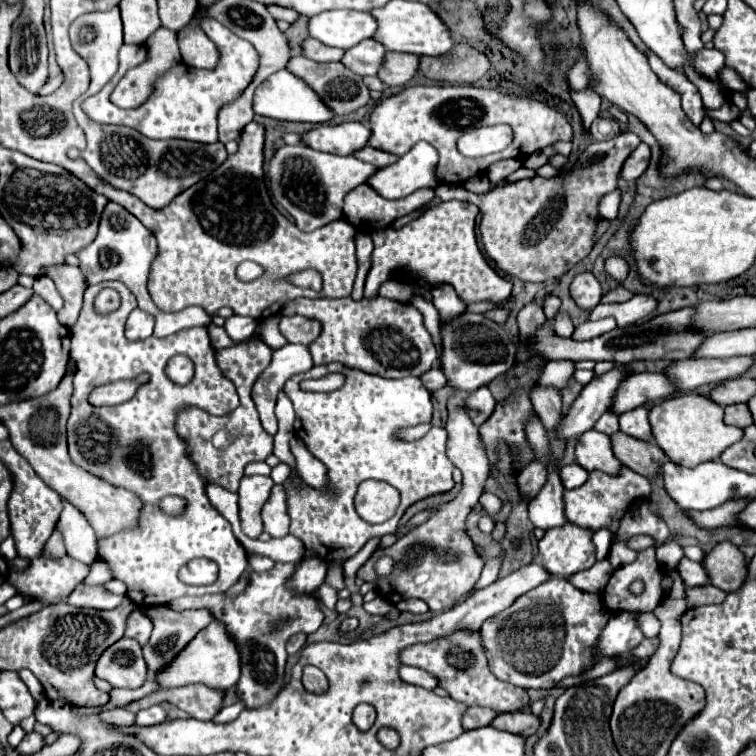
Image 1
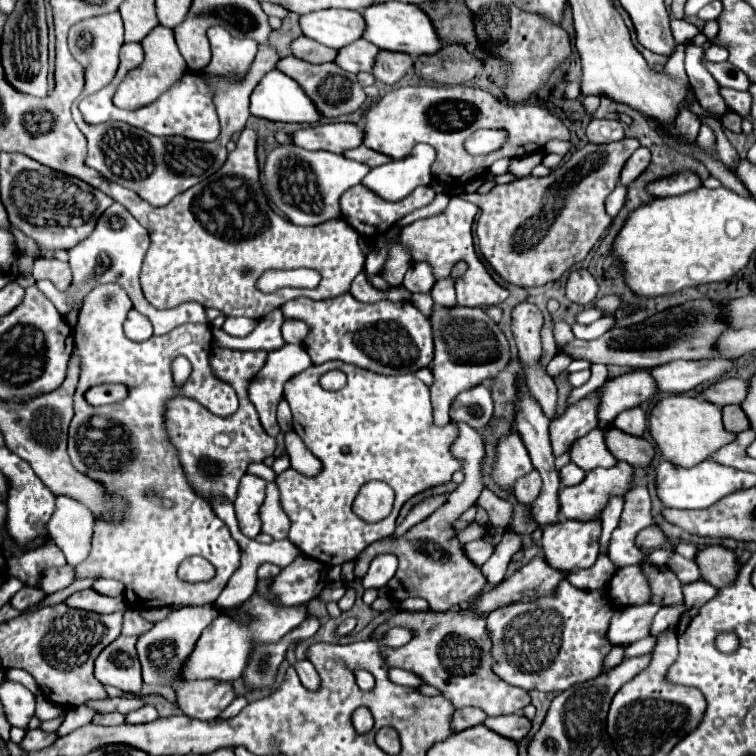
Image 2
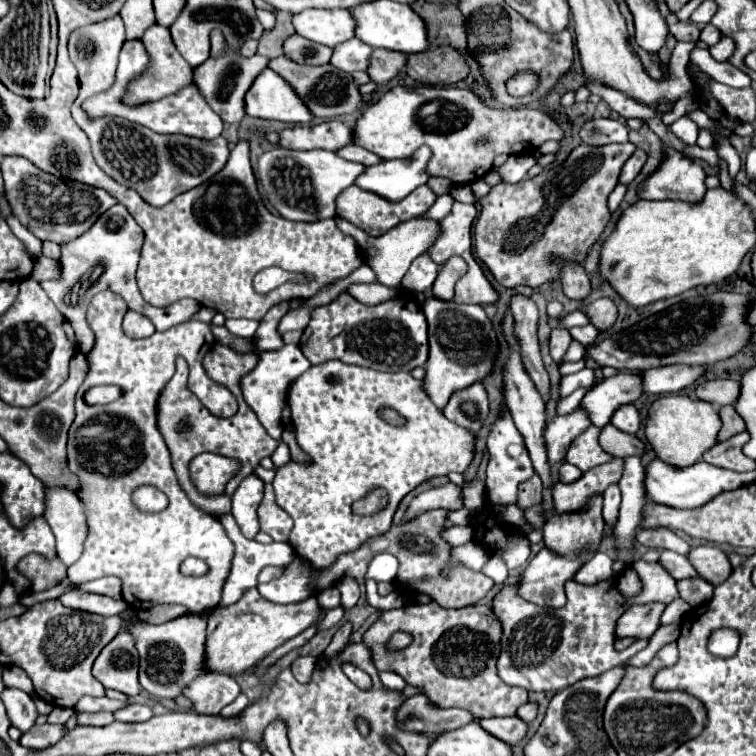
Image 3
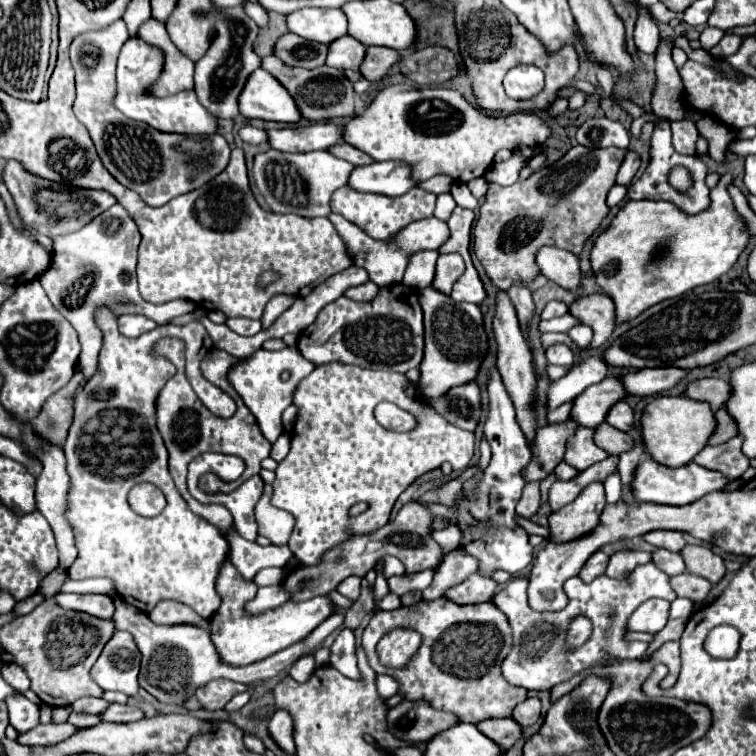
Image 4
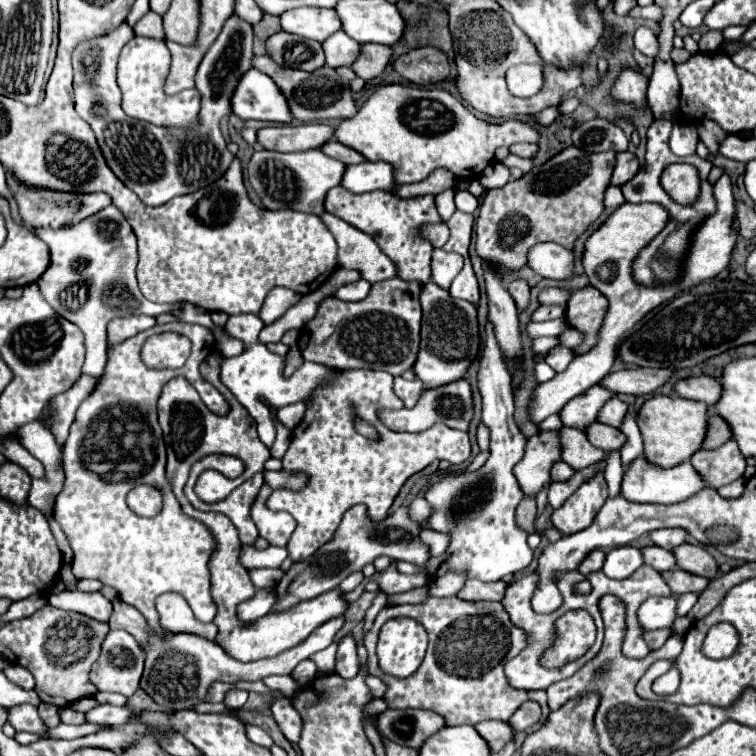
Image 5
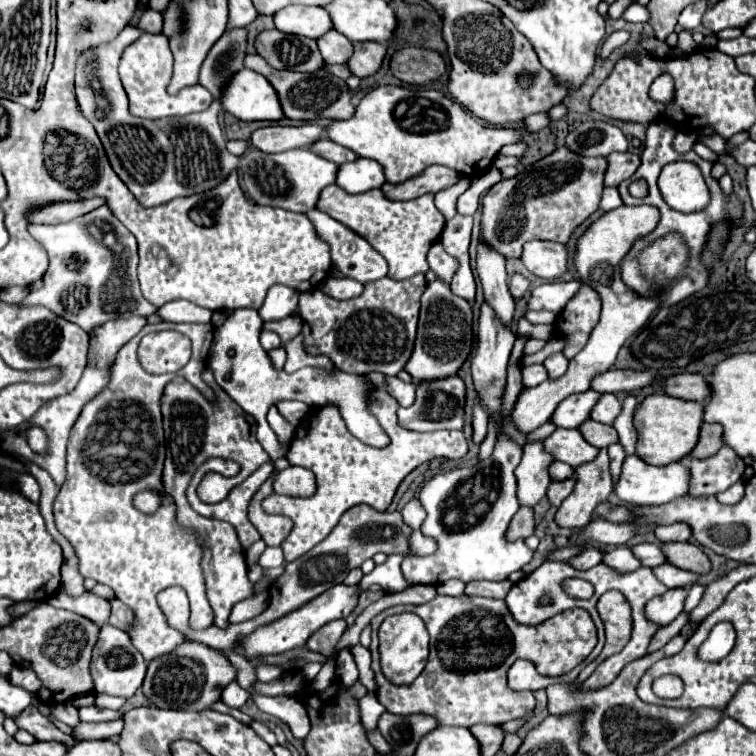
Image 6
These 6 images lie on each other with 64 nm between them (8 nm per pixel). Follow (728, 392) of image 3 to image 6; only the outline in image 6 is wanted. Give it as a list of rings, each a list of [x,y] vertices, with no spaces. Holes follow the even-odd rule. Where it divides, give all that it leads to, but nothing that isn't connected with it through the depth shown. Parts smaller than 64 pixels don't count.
[[[676,374],[664,382],[664,392],[682,400],[704,402],[712,392],[708,392],[708,382],[700,374]]]

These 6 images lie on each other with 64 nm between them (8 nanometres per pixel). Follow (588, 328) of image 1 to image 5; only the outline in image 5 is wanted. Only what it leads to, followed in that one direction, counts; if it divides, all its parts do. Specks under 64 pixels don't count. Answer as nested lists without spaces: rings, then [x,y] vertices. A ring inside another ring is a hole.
[[[568,328],[568,330],[560,336],[560,346],[576,348],[576,344],[580,344],[582,340],[584,340],[584,334],[576,332],[576,328]]]

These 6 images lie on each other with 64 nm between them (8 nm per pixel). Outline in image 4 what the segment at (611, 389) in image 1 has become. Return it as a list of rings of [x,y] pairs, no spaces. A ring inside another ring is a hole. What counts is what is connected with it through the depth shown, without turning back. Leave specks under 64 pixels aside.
[[[564,420],[564,422],[548,424],[538,430],[532,448],[532,462],[526,470],[526,482],[544,480],[548,472],[564,460],[566,442],[570,436],[574,436],[576,428],[580,428],[576,420]]]

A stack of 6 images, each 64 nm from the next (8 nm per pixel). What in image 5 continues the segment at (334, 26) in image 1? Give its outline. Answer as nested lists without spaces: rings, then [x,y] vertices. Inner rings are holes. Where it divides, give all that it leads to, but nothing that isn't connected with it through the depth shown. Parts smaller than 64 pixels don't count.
[[[294,8],[280,16],[280,24],[286,32],[318,42],[332,36],[332,32],[342,30],[340,18],[328,8]]]

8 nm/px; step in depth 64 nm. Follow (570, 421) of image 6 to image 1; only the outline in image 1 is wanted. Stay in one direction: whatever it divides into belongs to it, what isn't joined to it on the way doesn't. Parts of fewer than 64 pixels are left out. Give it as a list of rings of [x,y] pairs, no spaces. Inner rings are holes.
[[[640,372],[640,374],[630,374],[618,388],[614,396],[612,408],[616,412],[628,412],[644,402],[658,402],[668,396],[676,394],[676,388],[668,384],[668,376],[664,374],[652,374],[652,372]]]

